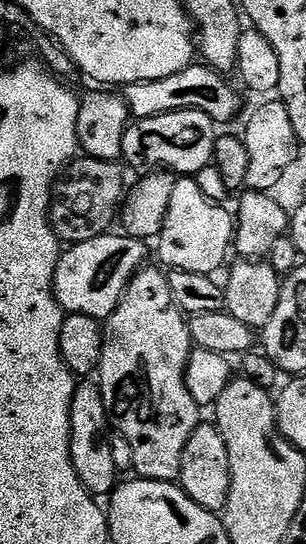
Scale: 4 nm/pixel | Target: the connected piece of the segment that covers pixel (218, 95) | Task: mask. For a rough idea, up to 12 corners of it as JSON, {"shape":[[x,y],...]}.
{"shape":[[201,62],[171,78],[126,84],[137,120],[195,110],[218,125],[241,96]]}

